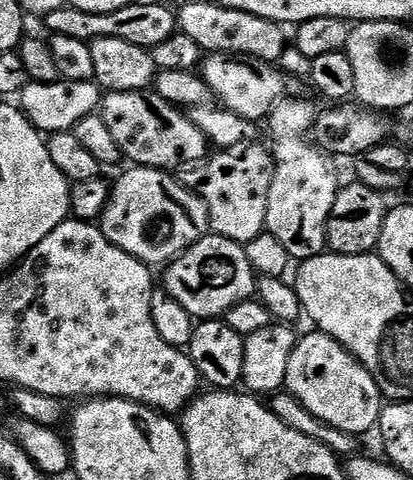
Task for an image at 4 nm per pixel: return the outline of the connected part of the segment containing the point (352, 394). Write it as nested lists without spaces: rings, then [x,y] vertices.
[[[318,329],[312,332],[312,335],[307,335],[304,339],[302,336],[296,342],[293,357],[289,357],[286,390],[290,391],[293,397],[297,397],[297,401],[301,401],[301,405],[305,405],[305,409],[309,409],[313,417],[325,421],[325,425],[333,425],[333,429],[341,429],[356,437],[362,437],[366,431],[374,432],[379,425],[379,414],[385,406],[377,381],[373,381],[369,369],[365,369],[365,365],[355,360],[336,339]]]

